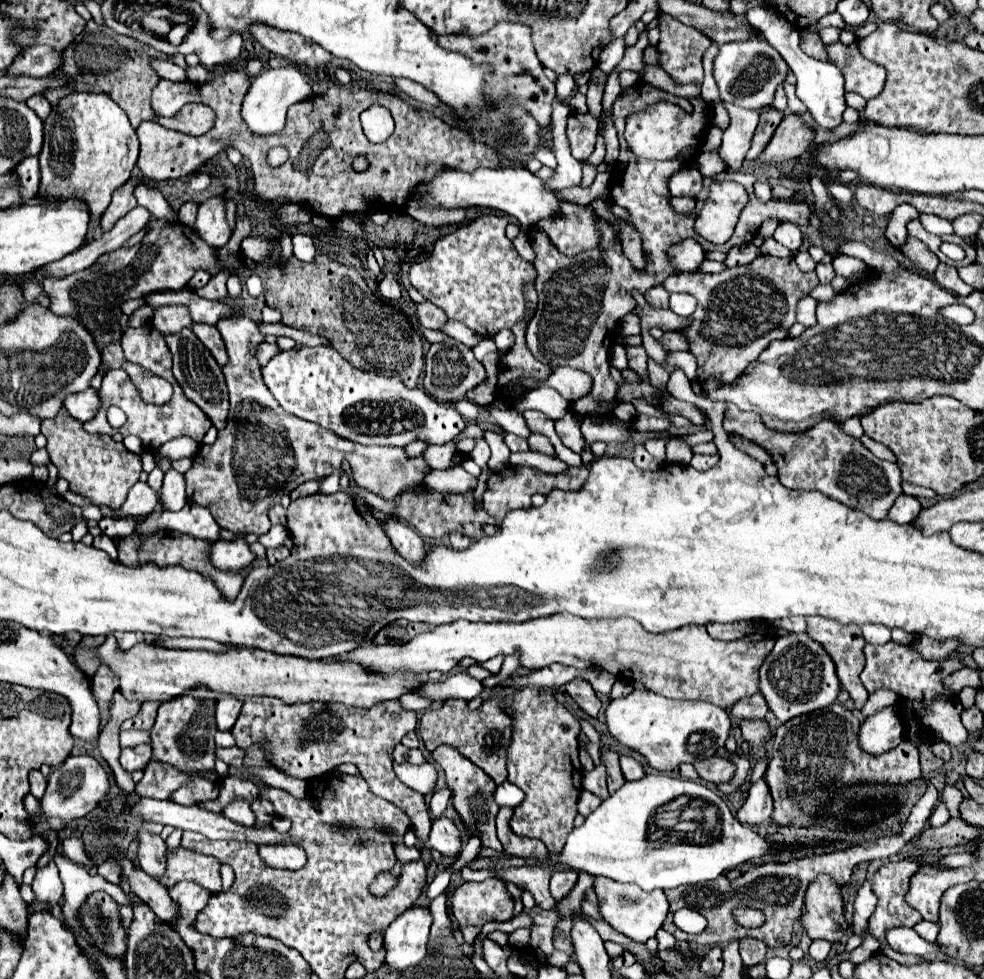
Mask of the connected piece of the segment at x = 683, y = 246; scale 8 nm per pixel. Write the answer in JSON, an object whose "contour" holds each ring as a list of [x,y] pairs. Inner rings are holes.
{"contour":[[[687,238],[681,244],[673,246],[669,252],[671,262],[683,270],[683,272],[693,272],[699,268],[699,264],[703,262],[703,248],[695,238]]]}

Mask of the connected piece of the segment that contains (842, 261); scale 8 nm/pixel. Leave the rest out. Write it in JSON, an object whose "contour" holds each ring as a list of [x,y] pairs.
{"contour":[[[839,254],[839,256],[835,256],[835,258],[833,258],[833,266],[835,266],[835,272],[837,272],[839,276],[847,278],[847,276],[851,276],[853,272],[861,270],[861,268],[865,266],[865,262],[863,262],[863,260],[859,260],[859,258],[853,258],[853,256]]]}

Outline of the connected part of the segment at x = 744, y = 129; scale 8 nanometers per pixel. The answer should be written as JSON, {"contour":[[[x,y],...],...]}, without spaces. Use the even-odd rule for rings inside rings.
{"contour":[[[725,104],[725,108],[729,112],[731,124],[725,130],[723,144],[719,146],[719,156],[727,164],[727,168],[739,170],[745,160],[745,154],[751,148],[753,132],[757,128],[761,110],[745,110],[731,104]]]}

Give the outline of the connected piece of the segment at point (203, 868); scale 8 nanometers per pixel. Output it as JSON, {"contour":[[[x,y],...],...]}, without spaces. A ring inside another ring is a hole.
{"contour":[[[185,848],[167,852],[167,872],[161,878],[163,886],[173,886],[181,880],[193,880],[209,892],[221,892],[221,862],[213,856],[197,854]]]}

